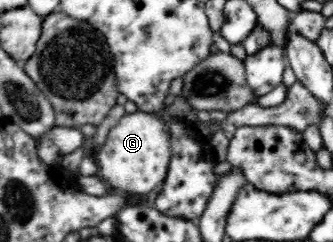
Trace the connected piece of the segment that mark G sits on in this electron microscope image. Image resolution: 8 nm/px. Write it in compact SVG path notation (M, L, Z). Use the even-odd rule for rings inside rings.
M137 110L125 113L110 129L105 143L95 153L98 176L110 189L144 195L161 186L172 158L169 137L163 128L159 118Z

